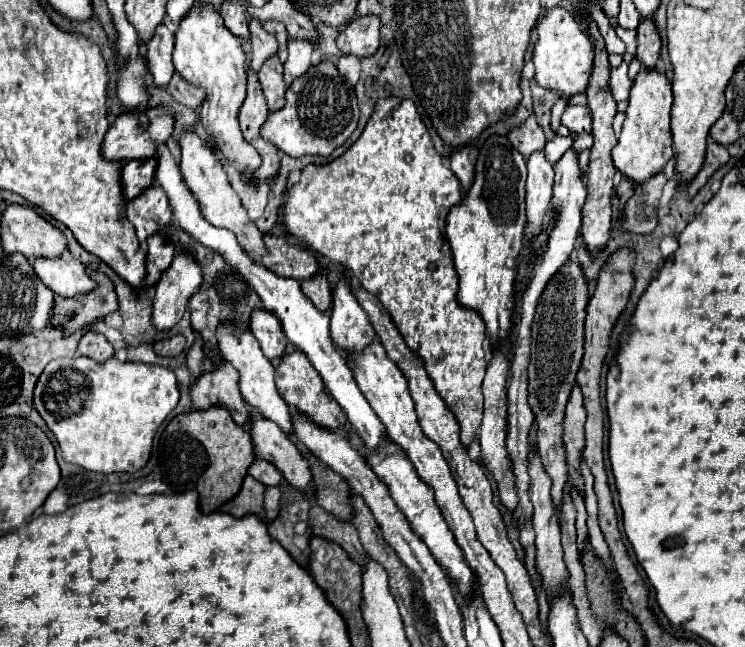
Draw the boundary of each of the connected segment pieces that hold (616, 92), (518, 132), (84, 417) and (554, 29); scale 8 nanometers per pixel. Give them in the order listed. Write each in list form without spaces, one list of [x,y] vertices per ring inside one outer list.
[[[623,62],[619,68],[611,68],[609,84],[611,84],[611,96],[613,96],[617,102],[629,98],[631,80],[627,78],[627,64],[625,64],[625,62]]]
[[[531,116],[521,128],[511,130],[509,142],[511,142],[513,148],[519,150],[519,152],[523,154],[523,158],[527,160],[533,152],[543,150],[547,140],[545,140],[545,136],[543,136],[543,130],[541,130],[541,128],[537,126],[537,122],[535,122],[535,116]]]
[[[83,356],[53,360],[43,370],[35,386],[35,408],[55,434],[63,452],[63,460],[101,474],[141,470],[151,456],[157,428],[175,410],[177,402],[179,384],[173,370],[157,364],[119,362],[117,358],[109,358],[107,362],[95,362]]]
[[[555,6],[547,10],[545,16],[537,22],[537,42],[533,50],[533,64],[535,64],[535,82],[543,88],[555,90],[563,96],[575,96],[587,90],[591,72],[593,72],[593,42],[589,36],[581,30],[579,20],[563,10],[561,6]]]

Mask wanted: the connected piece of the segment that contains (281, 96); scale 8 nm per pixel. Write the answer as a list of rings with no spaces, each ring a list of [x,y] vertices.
[[[271,56],[263,68],[257,72],[267,106],[271,112],[281,110],[285,106],[285,82],[283,82],[283,64],[279,56]]]

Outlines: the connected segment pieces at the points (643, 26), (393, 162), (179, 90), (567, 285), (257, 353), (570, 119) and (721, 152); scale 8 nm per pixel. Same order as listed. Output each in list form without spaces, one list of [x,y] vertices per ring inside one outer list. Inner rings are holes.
[[[641,20],[637,28],[637,58],[649,70],[655,68],[661,50],[661,38],[655,30],[653,20]]]
[[[385,98],[385,100],[379,100],[375,110],[373,110],[373,116],[369,118],[361,138],[343,154],[339,156],[337,160],[333,160],[331,164],[325,164],[325,166],[305,166],[301,170],[301,178],[297,184],[293,184],[289,188],[289,194],[287,194],[287,202],[285,202],[285,210],[283,210],[283,228],[285,228],[285,234],[291,236],[295,242],[301,242],[305,244],[309,250],[313,250],[315,254],[331,260],[331,262],[337,262],[341,266],[345,266],[349,272],[353,272],[353,276],[359,280],[359,284],[371,292],[373,296],[377,296],[377,300],[387,308],[387,312],[391,314],[399,334],[403,336],[405,344],[409,346],[409,350],[413,350],[413,354],[417,354],[421,360],[423,360],[423,366],[437,390],[439,396],[443,396],[443,402],[447,404],[447,408],[453,412],[455,420],[459,422],[461,426],[461,444],[465,448],[469,448],[469,444],[475,440],[477,436],[477,430],[481,426],[483,418],[483,393],[482,382],[483,376],[485,376],[485,352],[483,352],[483,340],[485,340],[485,324],[481,320],[481,316],[475,312],[475,310],[469,310],[469,308],[463,308],[461,304],[457,304],[457,288],[459,288],[459,278],[457,278],[457,272],[455,272],[455,264],[453,264],[453,254],[451,254],[451,248],[445,240],[445,214],[449,214],[449,208],[461,204],[463,200],[463,194],[461,194],[461,184],[457,180],[457,176],[453,176],[453,172],[443,164],[443,158],[435,152],[433,148],[433,142],[429,138],[429,132],[423,124],[423,120],[419,118],[417,114],[417,108],[411,100],[405,100],[405,98]]]
[[[175,74],[171,78],[171,82],[167,84],[167,92],[183,106],[191,108],[191,110],[201,110],[201,104],[205,102],[205,90],[203,88],[195,88],[189,82],[181,80],[179,74]]]
[[[575,260],[567,262],[559,274],[553,276],[545,288],[533,322],[533,344],[531,344],[531,364],[529,364],[529,404],[535,412],[537,422],[537,448],[547,474],[553,480],[551,496],[555,506],[561,506],[563,486],[567,482],[565,446],[561,440],[561,420],[565,416],[565,404],[569,392],[575,384],[575,374],[583,358],[583,322],[585,308],[589,302],[587,282]]]
[[[225,322],[219,330],[217,330],[217,340],[219,340],[219,350],[221,350],[221,356],[233,364],[233,368],[237,368],[239,376],[241,376],[241,382],[239,382],[239,388],[241,388],[241,394],[245,398],[245,402],[259,410],[259,414],[271,422],[275,422],[289,438],[293,436],[293,422],[291,422],[291,408],[287,406],[287,402],[281,398],[281,394],[277,392],[275,388],[275,368],[273,364],[263,356],[261,352],[261,346],[257,344],[257,338],[251,334],[251,332],[245,332],[245,330],[239,330],[235,328],[233,322]]]
[[[567,106],[561,116],[561,124],[571,132],[591,132],[591,112],[587,106]]]
[[[709,144],[707,146],[707,158],[705,158],[705,164],[703,164],[703,168],[701,168],[701,172],[693,178],[693,182],[689,184],[689,188],[687,188],[687,194],[689,194],[689,198],[693,198],[705,184],[707,184],[707,180],[711,178],[711,174],[715,172],[715,170],[719,170],[721,166],[725,166],[729,162],[729,152],[727,152],[727,148],[725,146],[721,146],[721,144]]]

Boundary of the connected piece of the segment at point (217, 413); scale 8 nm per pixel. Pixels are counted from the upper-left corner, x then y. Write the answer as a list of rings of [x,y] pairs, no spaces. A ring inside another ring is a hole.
[[[225,408],[191,410],[173,418],[165,428],[165,434],[159,438],[157,460],[163,482],[173,492],[197,490],[201,496],[201,510],[205,514],[219,510],[221,504],[237,496],[241,480],[247,476],[247,468],[249,474],[265,486],[279,486],[283,480],[281,472],[271,462],[257,460],[249,430],[237,426]]]

